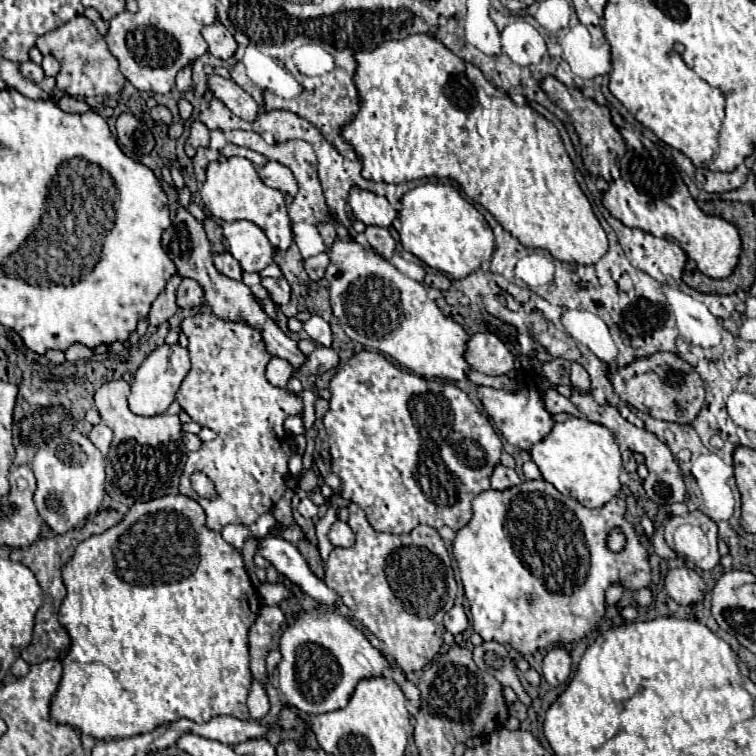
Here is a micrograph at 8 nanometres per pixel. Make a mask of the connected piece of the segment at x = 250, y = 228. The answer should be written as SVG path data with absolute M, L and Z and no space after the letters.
M236 220L222 226L224 248L238 260L244 272L260 272L264 266L272 264L274 248L266 234L248 220Z

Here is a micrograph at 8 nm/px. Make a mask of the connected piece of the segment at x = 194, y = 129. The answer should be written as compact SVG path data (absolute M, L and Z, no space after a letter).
M194 120L186 142L186 154L192 158L200 146L208 146L208 140L210 140L210 130L200 120Z

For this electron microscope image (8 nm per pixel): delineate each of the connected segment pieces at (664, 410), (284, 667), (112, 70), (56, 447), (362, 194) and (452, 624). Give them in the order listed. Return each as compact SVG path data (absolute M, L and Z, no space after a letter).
M668 352L654 354L652 358L640 358L630 366L616 368L610 372L610 380L622 402L628 402L636 410L646 412L656 420L692 424L698 412L704 408L704 390L700 376L692 370L692 366L680 362L680 358Z
M302 610L296 616L294 624L290 624L282 632L278 650L282 654L282 662L278 664L280 690L286 696L286 700L304 714L324 714L324 712L344 708L358 680L368 676L380 676L388 668L388 660L380 656L380 652L364 638L364 634L360 634L342 614L334 610L320 610L320 612Z
M76 16L64 26L56 28L38 38L36 42L42 54L52 54L60 62L60 72L56 76L58 90L66 92L72 98L86 98L88 94L118 94L124 88L126 78L118 72L118 62L112 58L102 34L96 30L94 22L86 16Z
M72 432L60 440L52 440L46 446L42 446L34 460L32 460L32 472L36 476L38 488L34 492L36 510L42 518L42 522L58 536L70 532L76 528L82 520L96 514L102 506L104 494L106 494L104 482L106 482L106 460L98 452L98 448L80 432Z
M358 186L350 190L348 204L352 206L354 216L362 220L366 226L390 228L396 218L396 210L390 206L390 202L384 196L376 196L368 190L360 190Z
M454 606L452 610L448 610L448 614L444 616L444 628L452 634L460 634L468 628L468 618L462 606Z

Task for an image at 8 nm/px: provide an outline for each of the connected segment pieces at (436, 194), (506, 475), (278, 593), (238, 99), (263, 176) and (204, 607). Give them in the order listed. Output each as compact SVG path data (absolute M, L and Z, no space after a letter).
M428 182L406 192L400 202L400 242L406 252L412 252L432 270L454 280L462 280L490 262L494 250L492 228L474 204L468 202L454 186Z
M498 464L496 470L494 470L494 474L490 476L490 484L492 484L494 490L508 490L508 488L512 488L512 486L518 486L520 482L522 482L522 480L518 478L516 470L504 468L502 464Z
M264 582L258 590L260 598L262 598L262 604L266 606L278 606L284 598L290 596L290 590L284 588L282 584L270 584L270 582Z
M212 74L208 78L208 88L218 100L222 100L232 110L232 114L240 116L246 122L254 122L258 118L256 100L248 92L244 92L234 80L226 80L222 76Z
M266 162L264 166L258 166L256 172L258 172L258 178L270 188L276 188L276 190L290 194L290 196L294 196L298 190L292 172L278 162Z
M170 494L148 502L136 502L134 506L128 508L124 518L116 526L106 530L104 534L80 542L70 562L62 568L62 580L68 594L60 606L60 624L66 628L72 642L70 642L70 652L62 660L64 670L58 690L50 702L50 718L56 724L66 724L76 732L92 736L96 740L120 740L120 738L130 738L150 732L156 726L180 718L188 718L194 722L208 722L214 716L228 714L238 720L250 720L250 712L246 706L248 688L252 684L252 674L248 668L248 626L256 620L256 614L260 610L260 600L244 570L242 552L232 544L228 544L220 536L220 532L210 530L206 526L206 514L196 500L182 494Z

